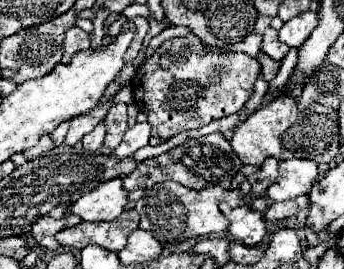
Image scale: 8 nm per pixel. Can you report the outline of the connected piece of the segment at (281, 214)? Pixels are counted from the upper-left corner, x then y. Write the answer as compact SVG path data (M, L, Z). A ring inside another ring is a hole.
M302 195L302 197L294 197L294 199L288 199L288 201L282 201L282 203L272 203L264 217L268 221L280 221L280 219L288 219L288 217L294 217L300 209L308 207L308 197Z

